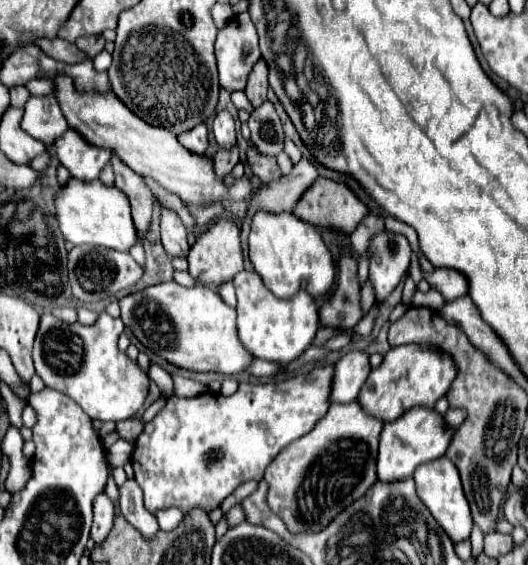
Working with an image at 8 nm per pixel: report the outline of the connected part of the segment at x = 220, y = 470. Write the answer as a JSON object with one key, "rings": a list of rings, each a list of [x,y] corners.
{"rings":[[[323,366],[323,368],[315,368],[303,376],[295,376],[295,378],[289,378],[289,380],[283,380],[283,382],[277,382],[277,384],[239,384],[239,390],[231,396],[221,396],[221,394],[201,394],[201,396],[195,396],[195,398],[179,398],[179,396],[173,396],[169,398],[169,402],[165,404],[165,408],[151,420],[145,424],[145,430],[141,432],[141,436],[135,440],[135,452],[133,452],[133,458],[131,458],[131,464],[133,464],[133,470],[135,470],[135,480],[137,484],[141,486],[143,490],[143,498],[145,498],[145,508],[151,512],[151,514],[157,514],[159,510],[167,510],[167,508],[179,508],[183,514],[199,508],[203,512],[211,512],[215,510],[239,484],[247,482],[247,480],[261,480],[263,478],[263,472],[265,468],[269,466],[269,462],[287,446],[291,444],[293,440],[305,436],[307,432],[311,432],[311,428],[317,424],[319,418],[325,416],[327,408],[329,408],[329,390],[331,390],[331,378],[333,378],[333,366]]]}

